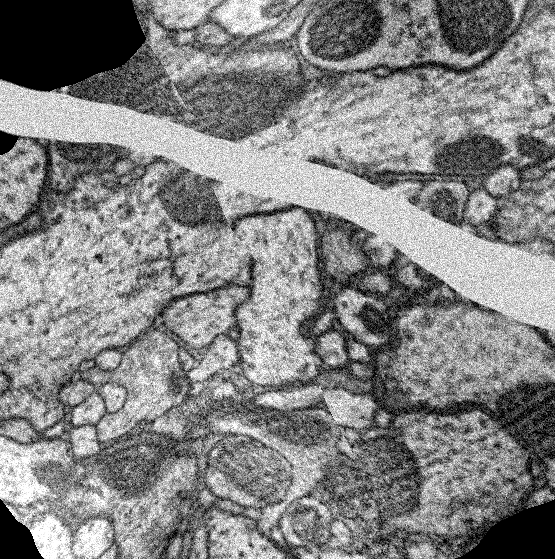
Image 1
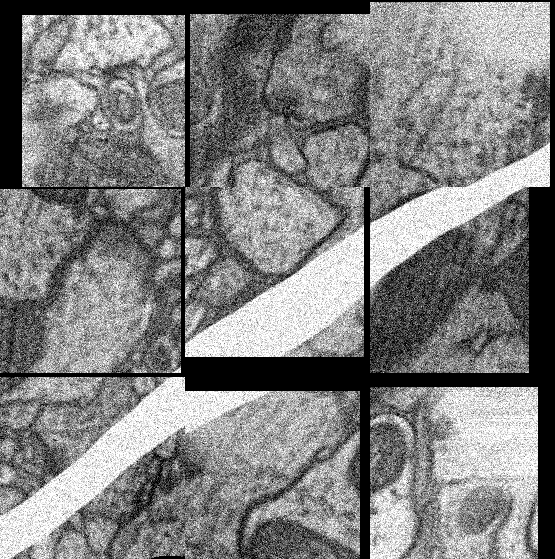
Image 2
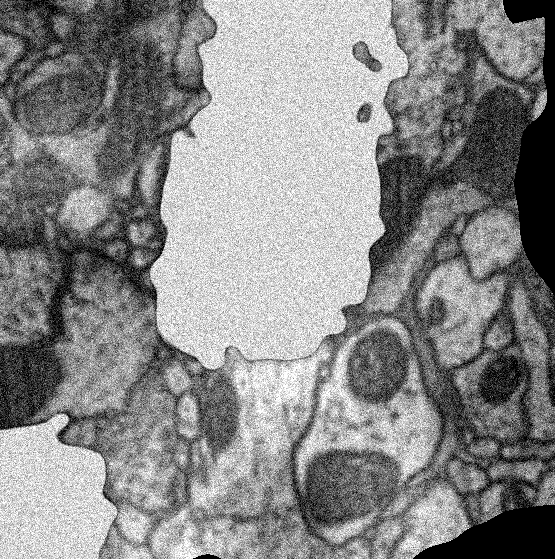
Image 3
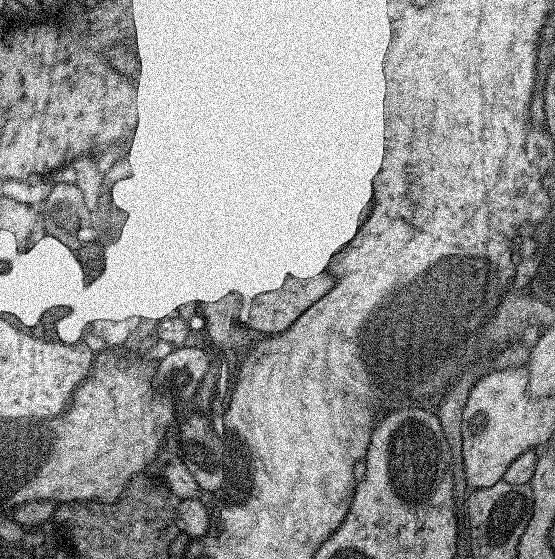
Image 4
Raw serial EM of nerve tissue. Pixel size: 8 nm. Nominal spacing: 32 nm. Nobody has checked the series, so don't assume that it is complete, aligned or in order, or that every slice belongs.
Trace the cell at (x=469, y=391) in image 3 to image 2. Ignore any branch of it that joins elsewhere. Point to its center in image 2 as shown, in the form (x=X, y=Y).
(x=472, y=512)

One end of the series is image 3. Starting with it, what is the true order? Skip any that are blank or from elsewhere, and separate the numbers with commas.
3, 2, 1, 4

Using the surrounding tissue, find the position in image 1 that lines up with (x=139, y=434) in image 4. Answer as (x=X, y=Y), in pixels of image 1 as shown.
(x=446, y=332)

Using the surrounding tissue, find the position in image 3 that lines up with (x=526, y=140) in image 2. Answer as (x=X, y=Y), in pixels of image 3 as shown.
(x=459, y=91)

